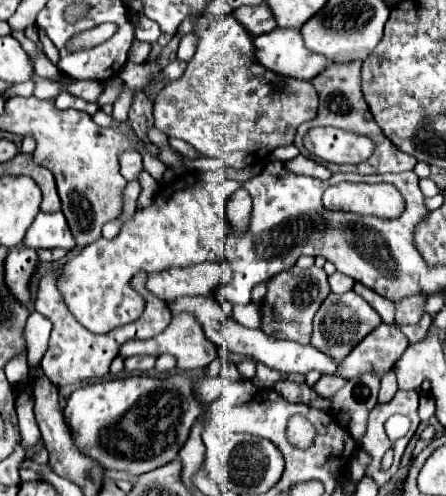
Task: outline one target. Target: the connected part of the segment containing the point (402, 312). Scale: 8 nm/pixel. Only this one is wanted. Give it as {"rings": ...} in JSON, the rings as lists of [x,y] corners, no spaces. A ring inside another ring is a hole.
{"rings":[[[424,294],[398,300],[396,302],[396,324],[398,326],[416,324],[424,314],[424,300],[426,300]]]}

